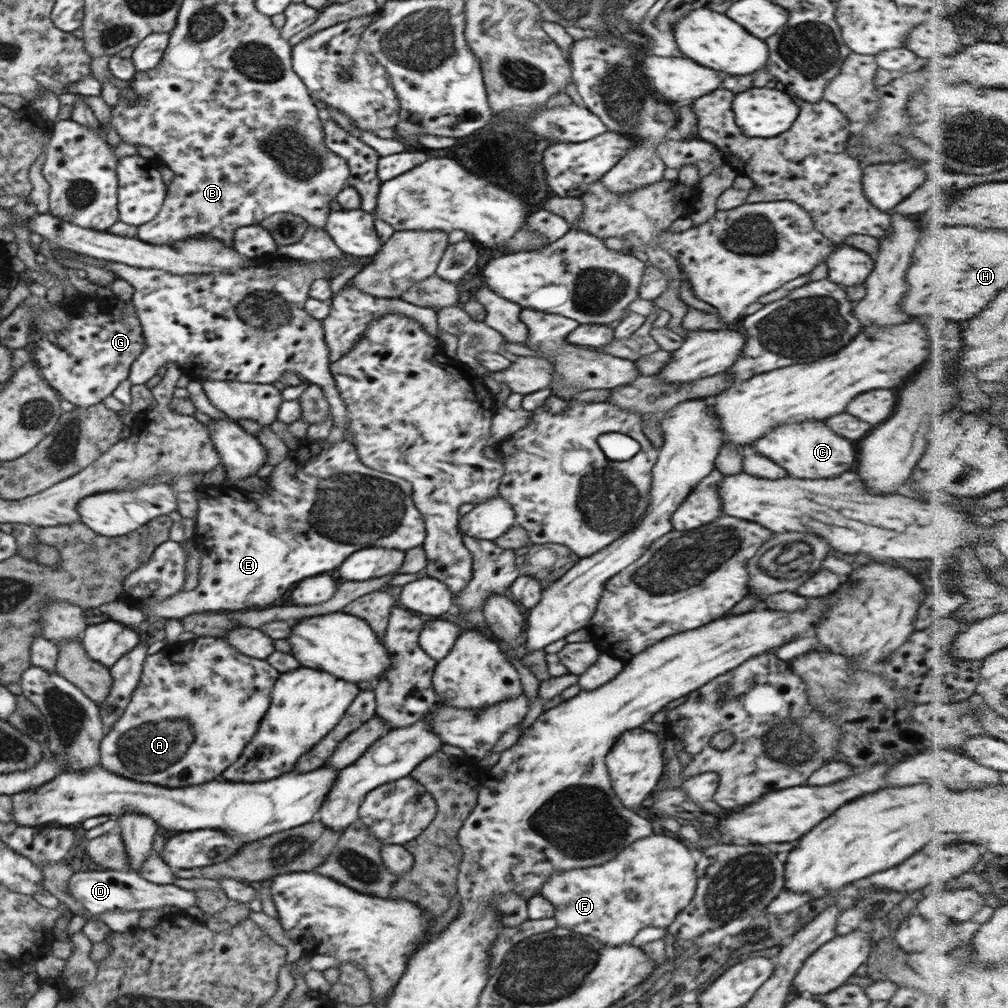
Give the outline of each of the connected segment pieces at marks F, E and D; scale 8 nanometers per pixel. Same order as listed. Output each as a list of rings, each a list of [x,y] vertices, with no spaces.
[[[652,834],[601,865],[552,873],[539,888],[556,910],[559,928],[598,938],[606,946],[622,946],[642,928],[667,929],[695,893],[694,858],[678,839]]]
[[[298,439],[266,481],[269,487],[266,493],[222,486],[195,490],[199,507],[192,538],[201,553],[198,585],[191,591],[180,591],[165,601],[144,606],[141,610],[144,615],[181,620],[189,613],[204,610],[244,611],[254,606],[268,606],[292,588],[294,582],[338,568],[360,548],[382,546],[407,551],[425,541],[425,522],[411,499],[411,484],[400,477],[364,466],[356,448],[349,442],[330,444],[326,439]]]
[[[108,868],[106,871],[76,871],[67,880],[67,891],[70,896],[83,904],[86,909],[83,917],[90,920],[112,911],[161,910],[161,907],[166,904],[176,906],[183,911],[197,904],[197,896],[192,890],[186,890],[174,884],[154,884],[132,870],[116,871]]]

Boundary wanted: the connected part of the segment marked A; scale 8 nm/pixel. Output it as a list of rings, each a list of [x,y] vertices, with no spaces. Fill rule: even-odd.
[[[199,637],[184,642],[176,642],[164,647],[161,651],[148,655],[142,664],[143,671],[138,686],[132,693],[128,706],[123,715],[113,724],[100,741],[100,764],[110,773],[118,774],[135,782],[146,782],[168,789],[187,788],[194,784],[205,784],[217,780],[231,764],[234,764],[242,754],[244,747],[258,732],[260,721],[271,705],[270,694],[272,686],[278,678],[278,670],[268,664],[266,660],[248,657],[230,646],[224,638]]]

